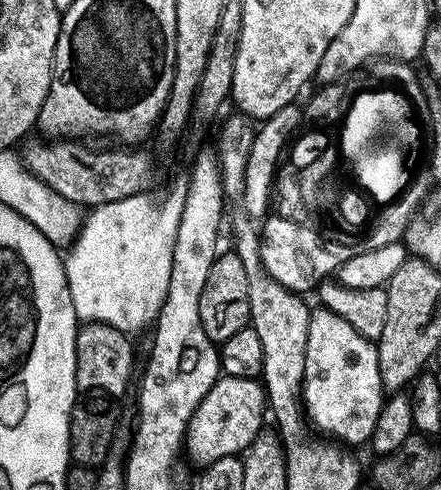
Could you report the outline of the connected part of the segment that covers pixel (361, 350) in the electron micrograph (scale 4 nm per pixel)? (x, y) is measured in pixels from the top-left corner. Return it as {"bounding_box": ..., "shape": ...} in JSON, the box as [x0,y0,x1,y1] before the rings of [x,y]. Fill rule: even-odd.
{"bounding_box":[301,305,384,444],"shape":[[[321,305],[310,312],[301,402],[309,422],[311,419],[324,434],[335,435],[346,443],[363,444],[373,433],[384,402],[377,346],[356,333],[344,317]]]}

